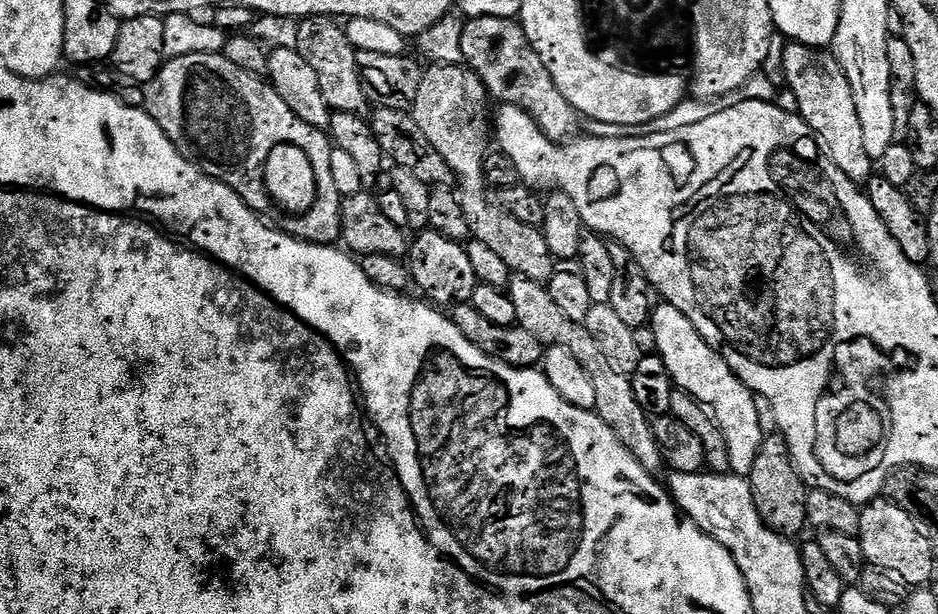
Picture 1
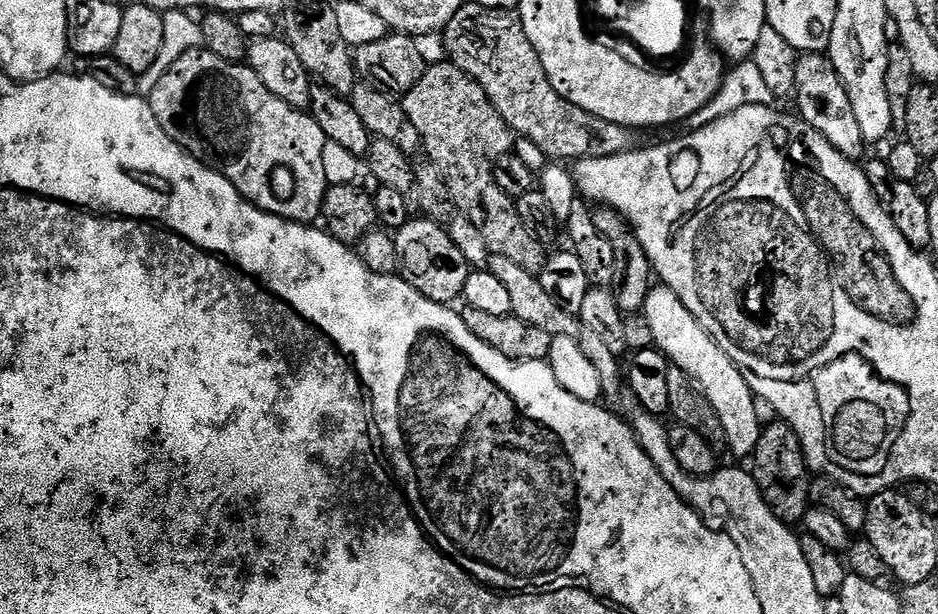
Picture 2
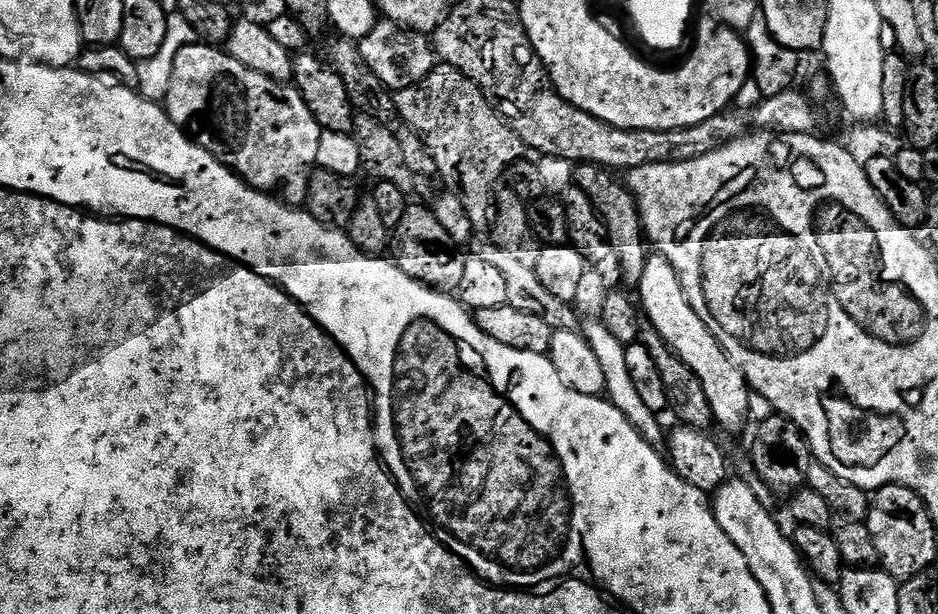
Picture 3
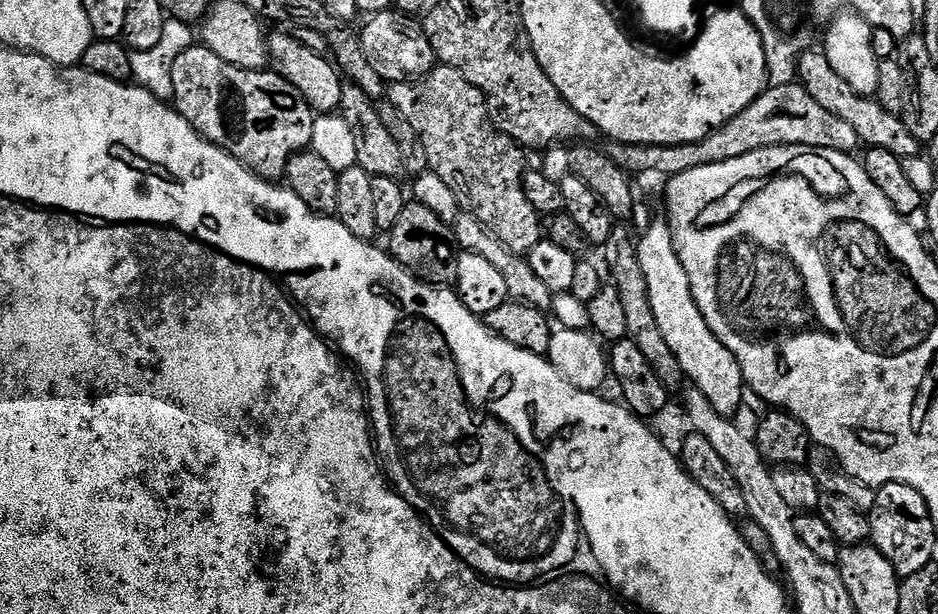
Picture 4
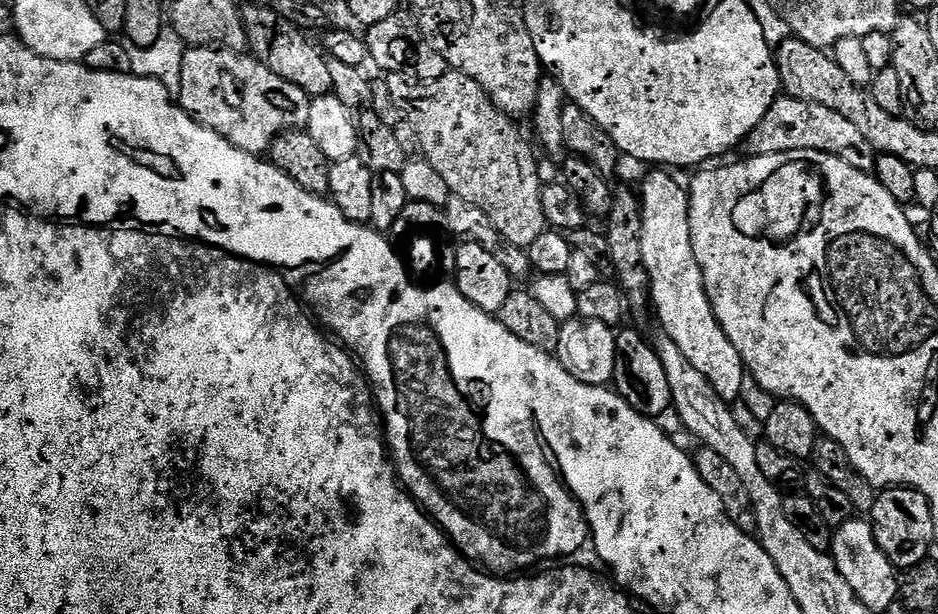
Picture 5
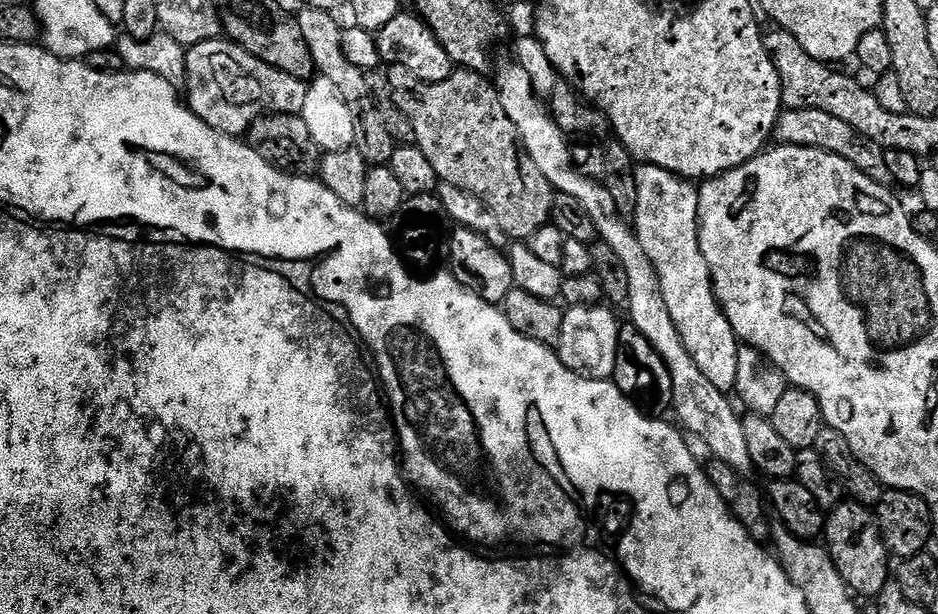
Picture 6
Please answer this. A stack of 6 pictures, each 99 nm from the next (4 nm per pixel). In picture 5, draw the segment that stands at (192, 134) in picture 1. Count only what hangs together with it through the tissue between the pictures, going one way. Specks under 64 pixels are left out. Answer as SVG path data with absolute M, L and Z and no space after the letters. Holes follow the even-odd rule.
M192 46L182 58L182 82L178 93L180 107L199 124L214 130L222 138L226 138L226 142L230 142L238 150L249 152L251 156L267 153L276 137L284 132L307 129L312 102L313 97L298 90L298 86L290 86L286 78L278 78L274 70L262 66L262 62L251 54L221 50L216 46Z

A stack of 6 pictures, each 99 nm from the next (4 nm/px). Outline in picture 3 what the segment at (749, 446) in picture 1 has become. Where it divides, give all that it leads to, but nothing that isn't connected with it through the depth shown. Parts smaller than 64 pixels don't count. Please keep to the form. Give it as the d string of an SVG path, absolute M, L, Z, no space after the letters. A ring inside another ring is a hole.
M652 254L644 266L642 282L638 289L640 295L639 307L643 315L648 315L651 327L664 339L665 345L671 348L680 361L686 365L698 378L706 398L710 402L713 421L721 424L728 432L740 432L744 424L749 423L748 393L750 391L747 380L740 373L740 369L732 363L732 359L720 347L710 334L710 330L698 318L698 314L690 306L686 294L680 285L678 274L670 262L659 254Z

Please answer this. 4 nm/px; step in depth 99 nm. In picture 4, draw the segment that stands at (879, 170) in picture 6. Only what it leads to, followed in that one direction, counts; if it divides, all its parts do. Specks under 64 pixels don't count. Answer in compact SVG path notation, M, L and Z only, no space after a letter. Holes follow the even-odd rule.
M793 82L774 88L765 87L758 99L750 102L742 114L730 118L726 126L712 132L697 144L678 146L642 146L641 144L613 143L610 155L623 172L657 172L663 178L686 174L686 170L698 170L698 166L714 166L718 162L730 162L763 148L785 148L786 146L810 146L822 150L855 153L861 147L858 134L850 122L830 114L823 106L818 106L804 85Z

